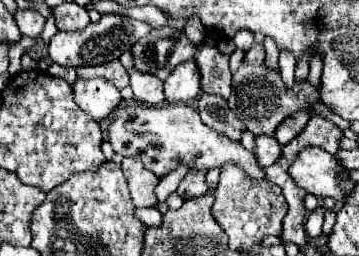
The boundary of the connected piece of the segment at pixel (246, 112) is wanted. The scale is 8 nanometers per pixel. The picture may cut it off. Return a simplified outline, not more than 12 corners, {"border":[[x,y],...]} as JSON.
{"border":[[242,64],[228,108],[254,136],[310,110],[308,82],[284,88],[280,74]]}

